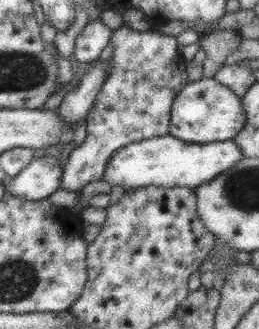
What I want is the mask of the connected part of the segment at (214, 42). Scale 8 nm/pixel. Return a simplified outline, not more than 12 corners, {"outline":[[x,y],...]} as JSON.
{"outline":[[235,30],[200,34],[202,75],[213,77],[242,40]]}

